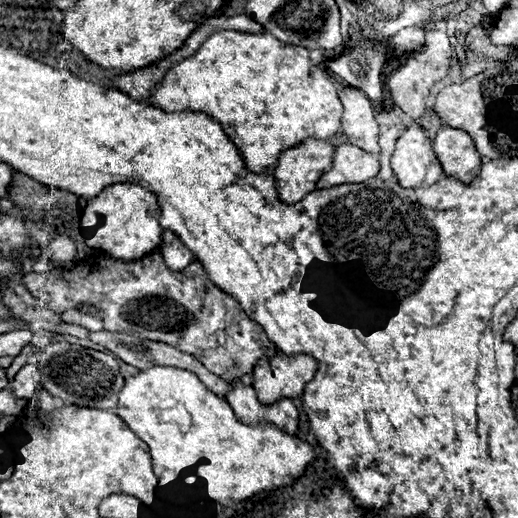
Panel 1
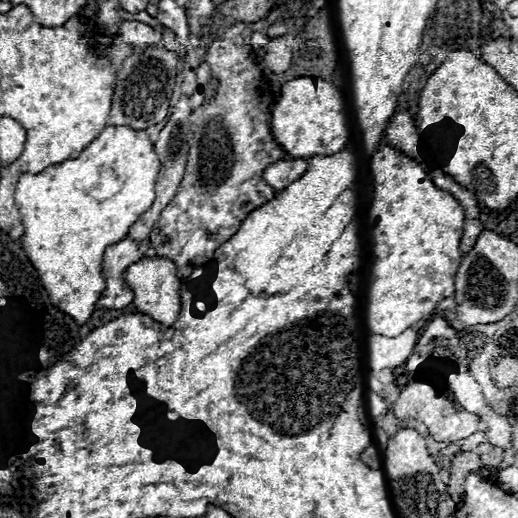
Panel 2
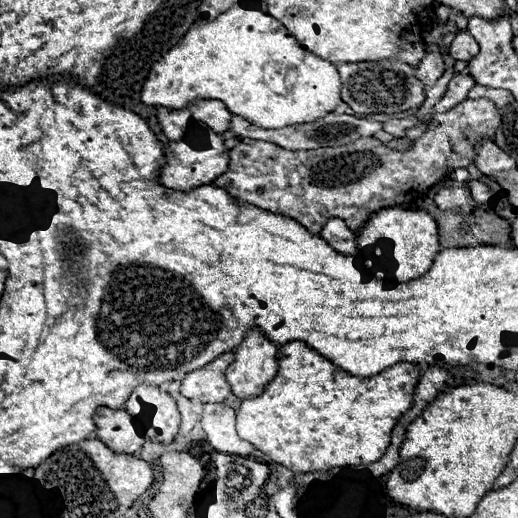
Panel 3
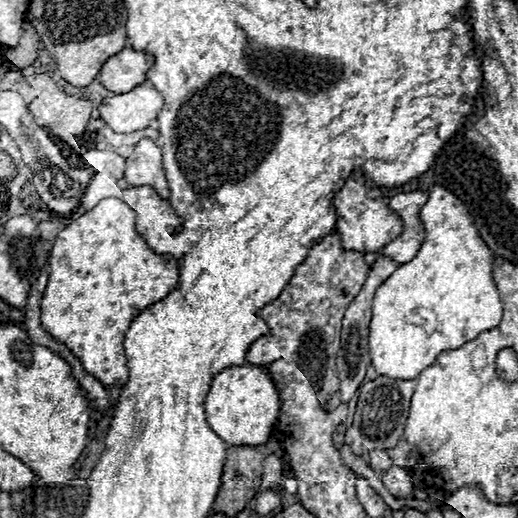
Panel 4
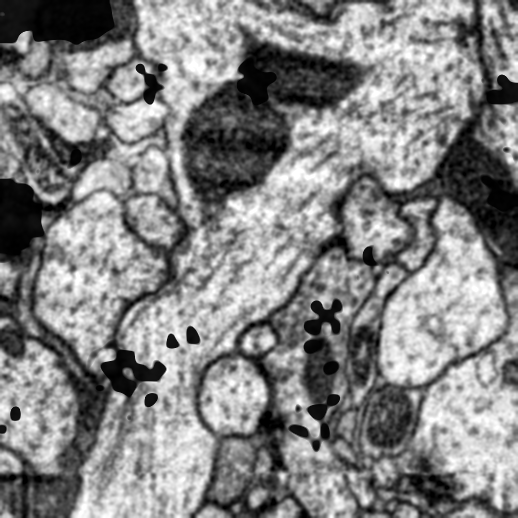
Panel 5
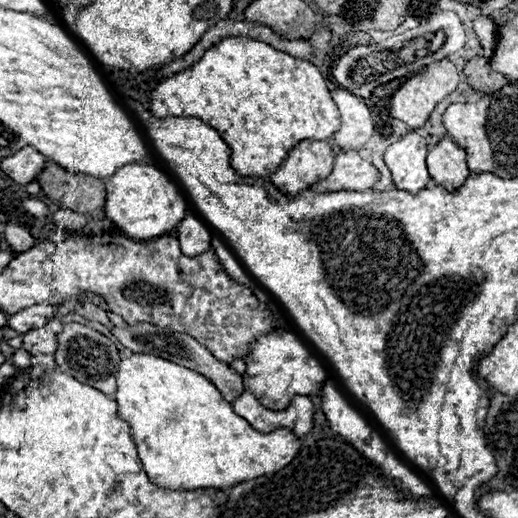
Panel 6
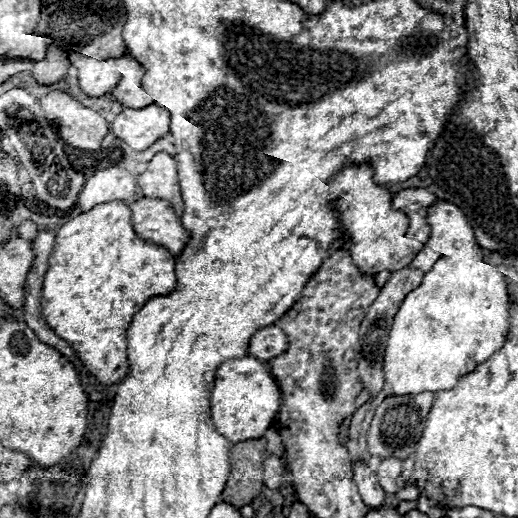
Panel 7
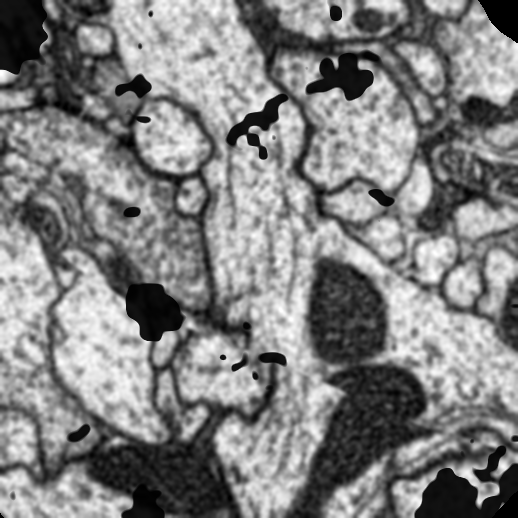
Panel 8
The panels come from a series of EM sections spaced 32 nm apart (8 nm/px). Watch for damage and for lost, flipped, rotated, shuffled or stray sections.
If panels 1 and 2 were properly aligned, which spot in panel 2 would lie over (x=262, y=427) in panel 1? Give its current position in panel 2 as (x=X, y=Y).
(x=103, y=272)

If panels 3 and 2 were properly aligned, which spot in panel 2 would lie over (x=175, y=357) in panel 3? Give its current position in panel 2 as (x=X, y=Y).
(x=346, y=366)

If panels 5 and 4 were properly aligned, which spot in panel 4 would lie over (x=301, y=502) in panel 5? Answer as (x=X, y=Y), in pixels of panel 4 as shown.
(x=310, y=510)

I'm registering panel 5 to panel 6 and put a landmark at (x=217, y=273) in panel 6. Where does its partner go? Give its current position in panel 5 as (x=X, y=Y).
(x=289, y=308)

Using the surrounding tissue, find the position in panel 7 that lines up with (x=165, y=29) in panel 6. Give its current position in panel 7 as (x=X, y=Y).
(x=44, y=381)

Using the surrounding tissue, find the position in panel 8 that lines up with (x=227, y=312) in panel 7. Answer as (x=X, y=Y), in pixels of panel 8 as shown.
(x=242, y=189)

